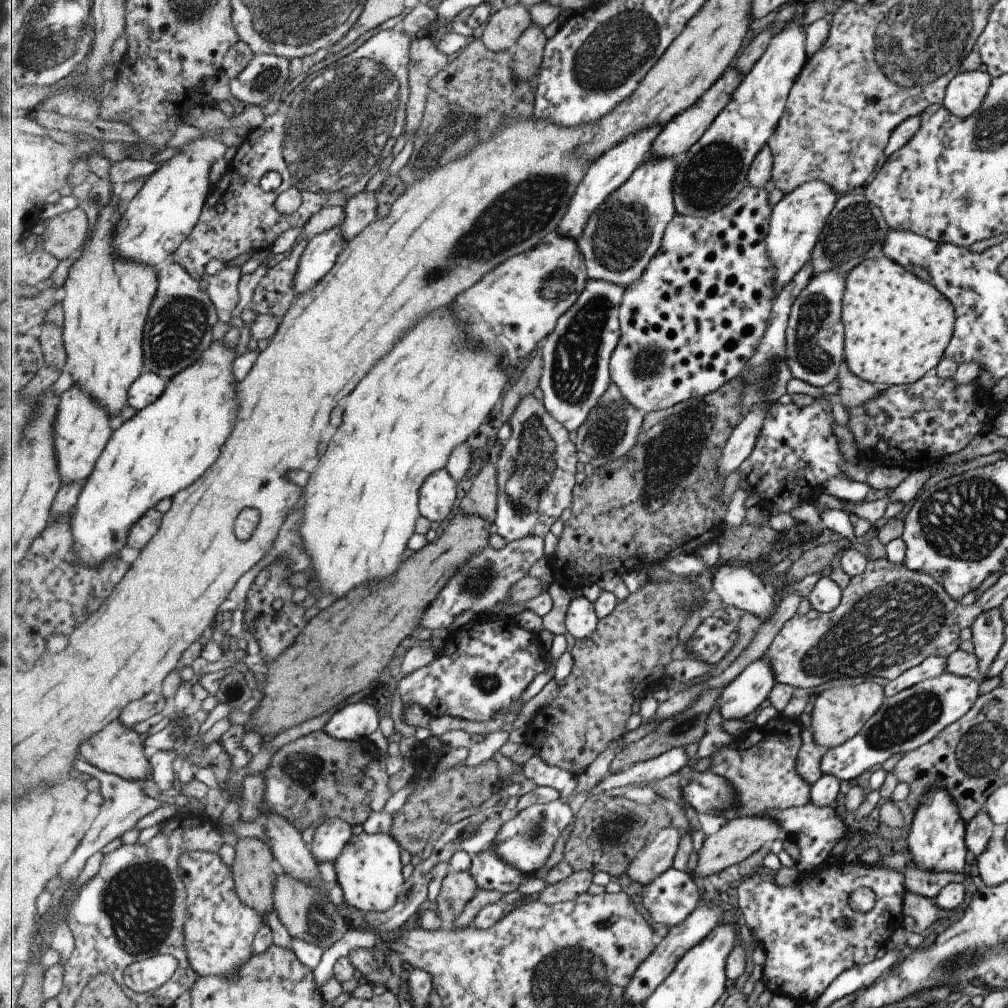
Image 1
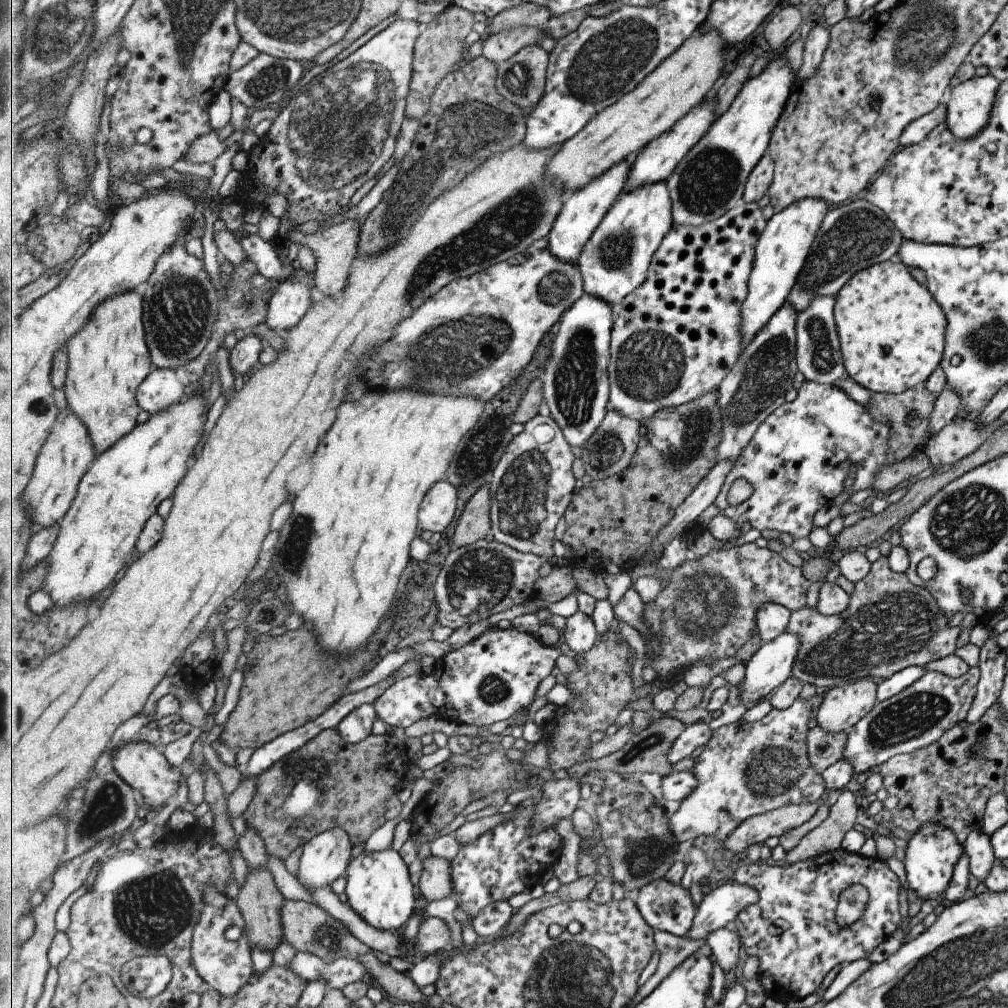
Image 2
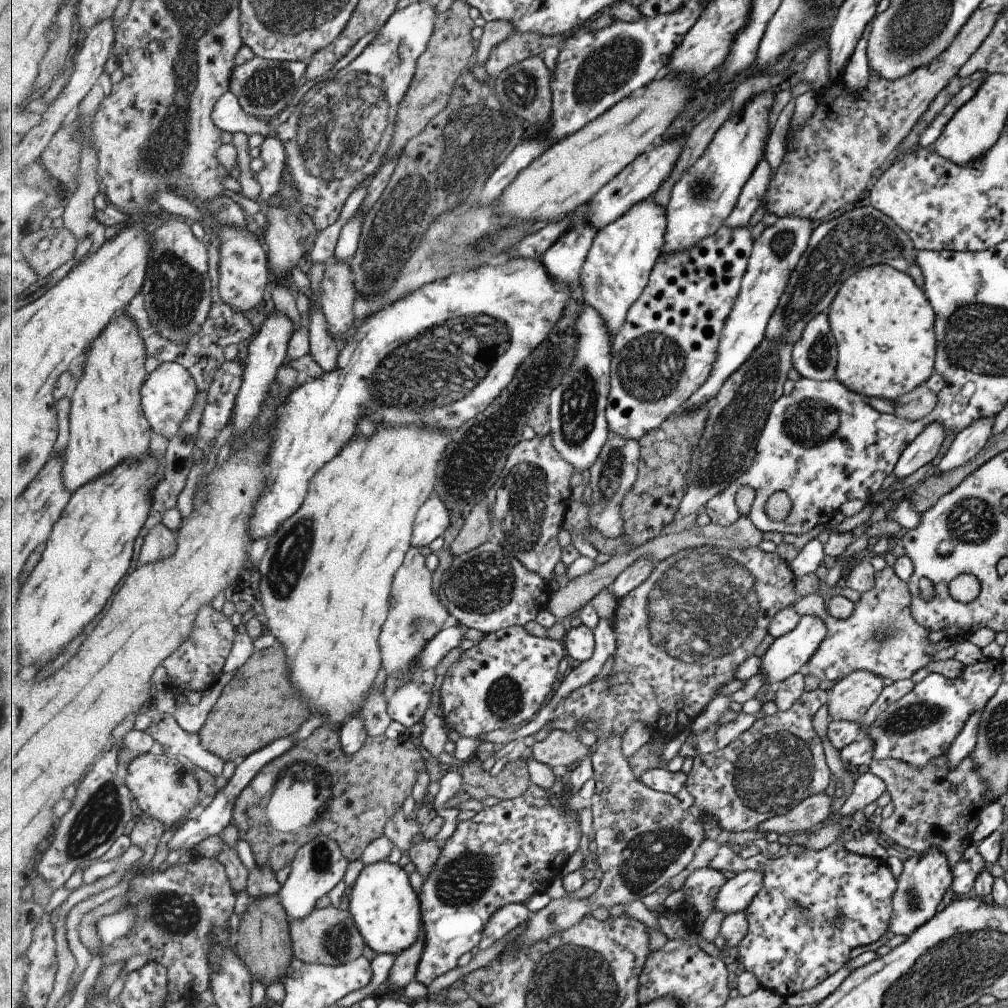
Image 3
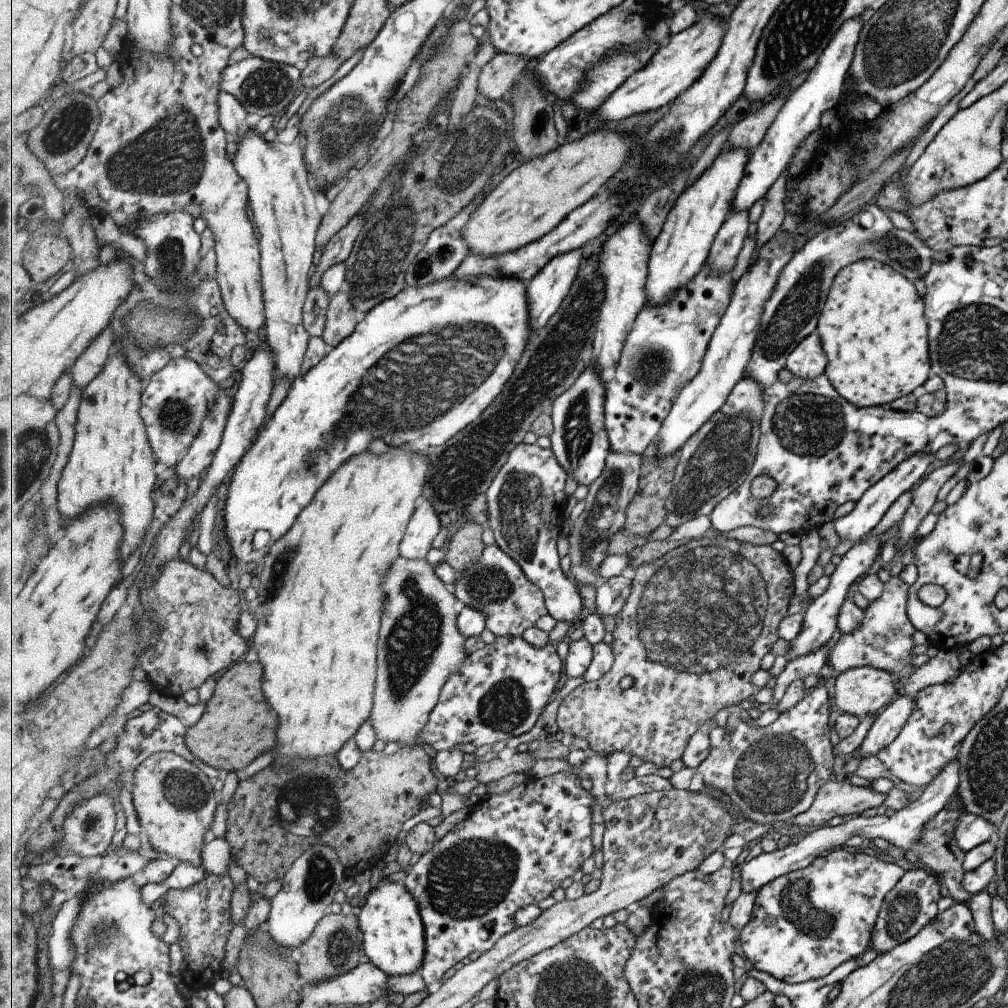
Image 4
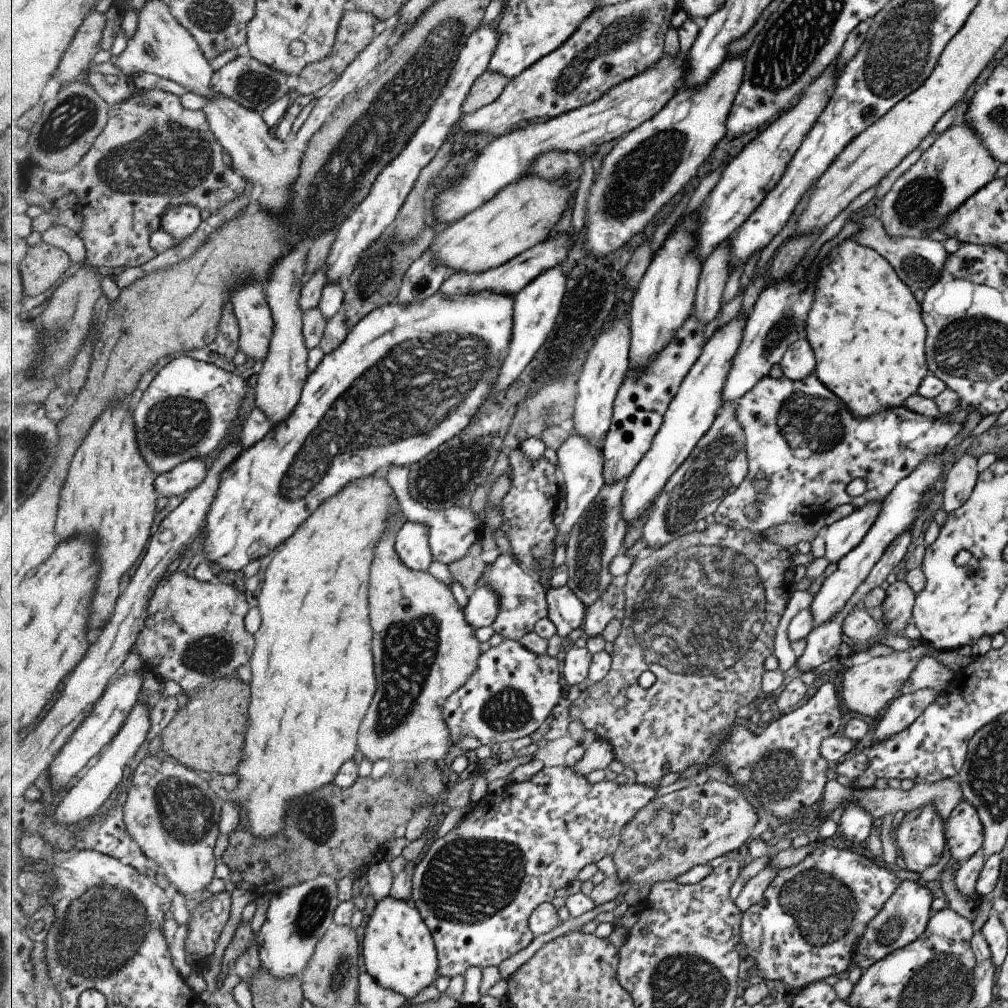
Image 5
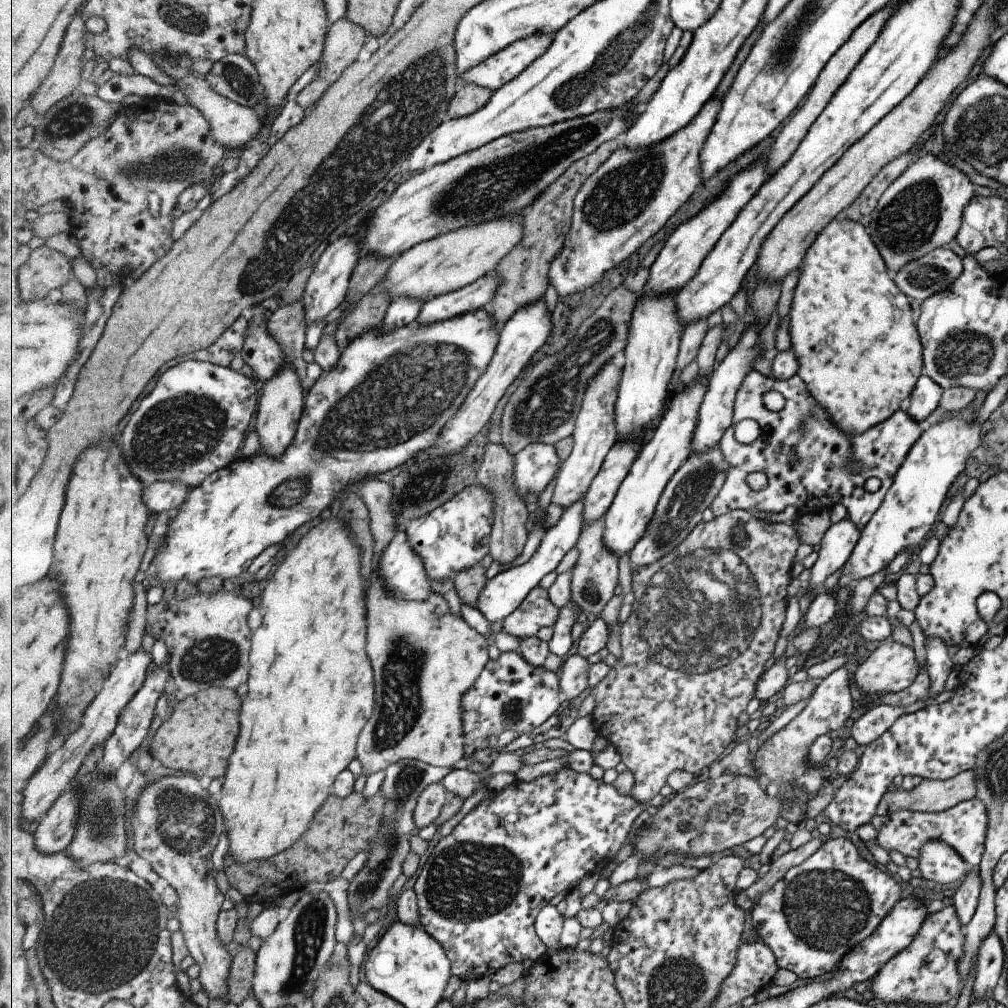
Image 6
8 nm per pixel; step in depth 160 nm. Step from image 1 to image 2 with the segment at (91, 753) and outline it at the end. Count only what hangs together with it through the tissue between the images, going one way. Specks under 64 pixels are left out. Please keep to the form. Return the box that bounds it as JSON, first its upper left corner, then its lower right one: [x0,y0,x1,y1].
[113,742,183,810]

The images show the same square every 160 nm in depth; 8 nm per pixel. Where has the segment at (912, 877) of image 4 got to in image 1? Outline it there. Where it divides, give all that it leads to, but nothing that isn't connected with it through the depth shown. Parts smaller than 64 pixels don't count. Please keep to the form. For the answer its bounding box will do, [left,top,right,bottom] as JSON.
[907,790,969,873]

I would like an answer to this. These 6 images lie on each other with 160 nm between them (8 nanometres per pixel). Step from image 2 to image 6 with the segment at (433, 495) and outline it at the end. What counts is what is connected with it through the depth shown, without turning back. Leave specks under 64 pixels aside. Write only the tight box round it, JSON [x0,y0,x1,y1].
[378,530,432,599]

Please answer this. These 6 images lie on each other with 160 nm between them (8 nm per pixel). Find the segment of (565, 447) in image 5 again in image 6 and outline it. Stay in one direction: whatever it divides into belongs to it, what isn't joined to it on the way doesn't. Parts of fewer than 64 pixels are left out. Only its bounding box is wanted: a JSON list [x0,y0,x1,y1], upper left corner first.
[478,498,585,622]

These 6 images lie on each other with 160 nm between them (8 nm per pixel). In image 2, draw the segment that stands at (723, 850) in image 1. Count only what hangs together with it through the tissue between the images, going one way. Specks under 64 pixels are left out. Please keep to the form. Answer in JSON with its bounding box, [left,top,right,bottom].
[725,802,817,856]

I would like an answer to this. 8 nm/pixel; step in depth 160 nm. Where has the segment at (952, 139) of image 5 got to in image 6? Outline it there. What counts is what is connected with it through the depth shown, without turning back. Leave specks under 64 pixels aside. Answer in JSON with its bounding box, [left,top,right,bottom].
[866,152,973,275]

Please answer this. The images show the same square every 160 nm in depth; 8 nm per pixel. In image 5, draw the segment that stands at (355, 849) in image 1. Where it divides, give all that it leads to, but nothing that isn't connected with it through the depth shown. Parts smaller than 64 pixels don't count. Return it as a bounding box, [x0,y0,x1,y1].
[362,895,440,1004]

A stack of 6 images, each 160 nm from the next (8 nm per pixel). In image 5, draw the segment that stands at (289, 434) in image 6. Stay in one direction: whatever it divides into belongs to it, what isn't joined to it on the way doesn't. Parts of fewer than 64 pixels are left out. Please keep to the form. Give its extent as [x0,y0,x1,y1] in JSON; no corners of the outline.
[254,240,313,426]

